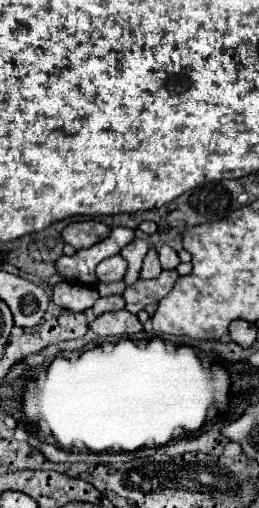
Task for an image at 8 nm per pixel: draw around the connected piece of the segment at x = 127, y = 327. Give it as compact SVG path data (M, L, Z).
M115 311L115 313L105 313L101 317L95 317L89 323L89 329L101 337L105 335L115 335L115 337L131 337L143 329L139 323L137 315L129 311Z

